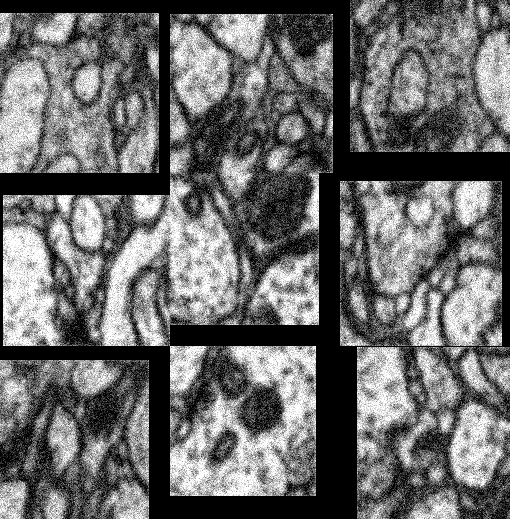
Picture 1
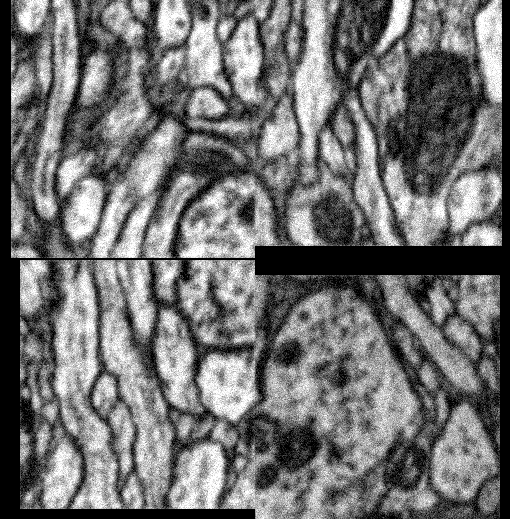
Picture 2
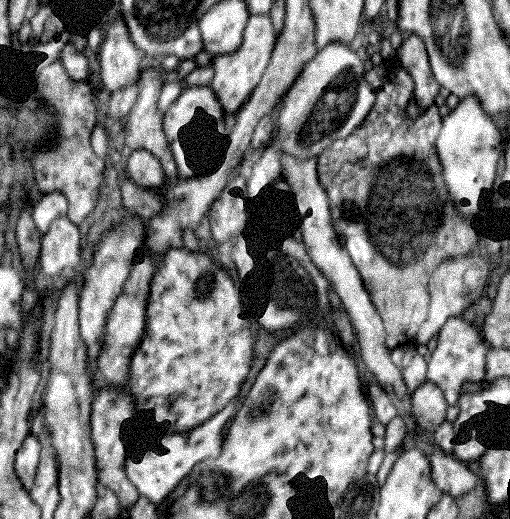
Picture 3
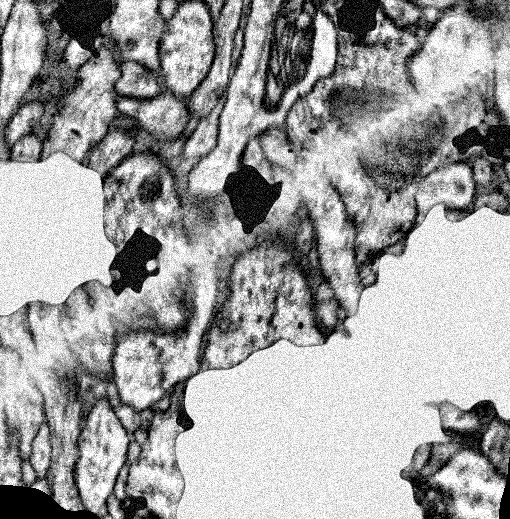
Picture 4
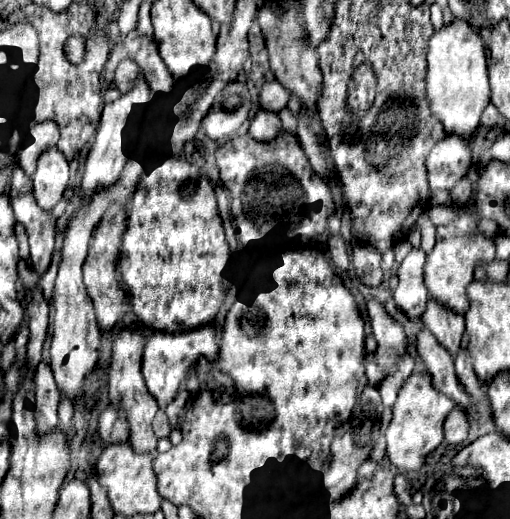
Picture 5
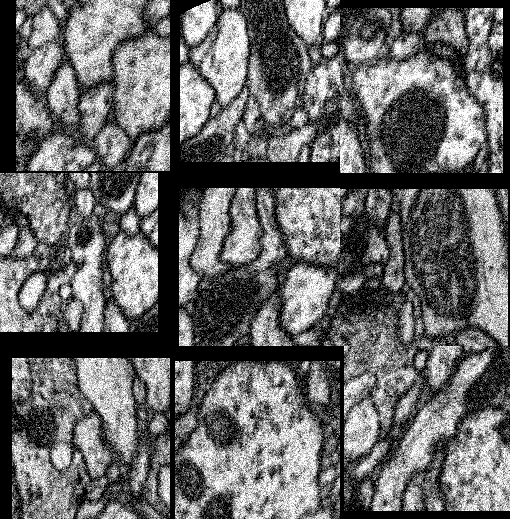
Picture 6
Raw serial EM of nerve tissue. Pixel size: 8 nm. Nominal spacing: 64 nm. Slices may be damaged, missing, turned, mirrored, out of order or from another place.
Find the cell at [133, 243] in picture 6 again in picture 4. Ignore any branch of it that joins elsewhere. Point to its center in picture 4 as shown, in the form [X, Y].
[189, 52]

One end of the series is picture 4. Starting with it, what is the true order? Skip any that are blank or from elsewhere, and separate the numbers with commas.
4, 2, 3, 5, 1, 6

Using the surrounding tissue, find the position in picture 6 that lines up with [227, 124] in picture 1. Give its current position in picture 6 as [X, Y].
[199, 156]

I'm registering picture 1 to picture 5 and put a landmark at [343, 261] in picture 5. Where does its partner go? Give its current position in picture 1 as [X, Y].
[357, 302]

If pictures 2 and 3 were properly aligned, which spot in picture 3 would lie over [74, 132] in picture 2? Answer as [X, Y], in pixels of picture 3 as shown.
[41, 177]

